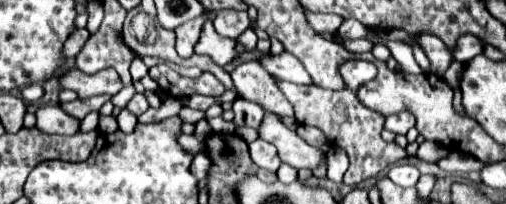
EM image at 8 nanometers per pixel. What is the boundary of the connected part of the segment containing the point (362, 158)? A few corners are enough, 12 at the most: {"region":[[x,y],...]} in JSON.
{"region":[[364,60],[339,72],[341,91],[281,81],[301,125],[349,155],[355,187],[409,155],[381,139],[385,117],[357,97],[377,75]]}

